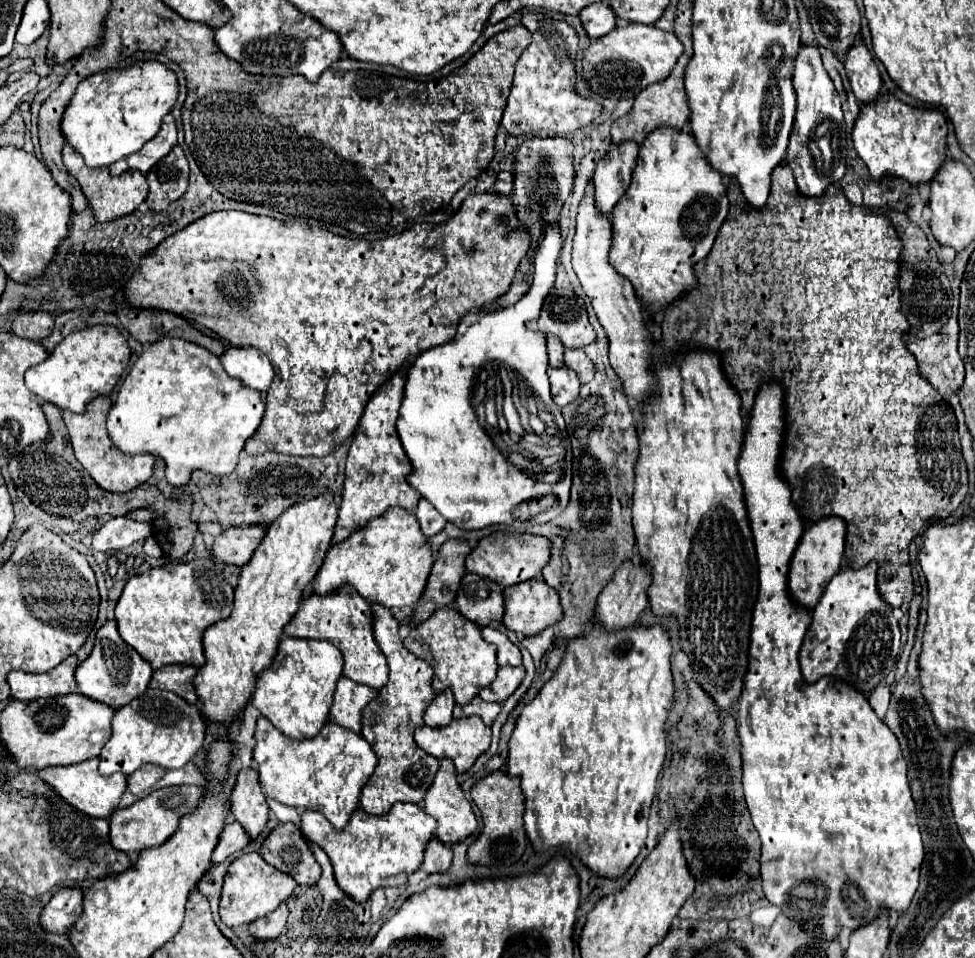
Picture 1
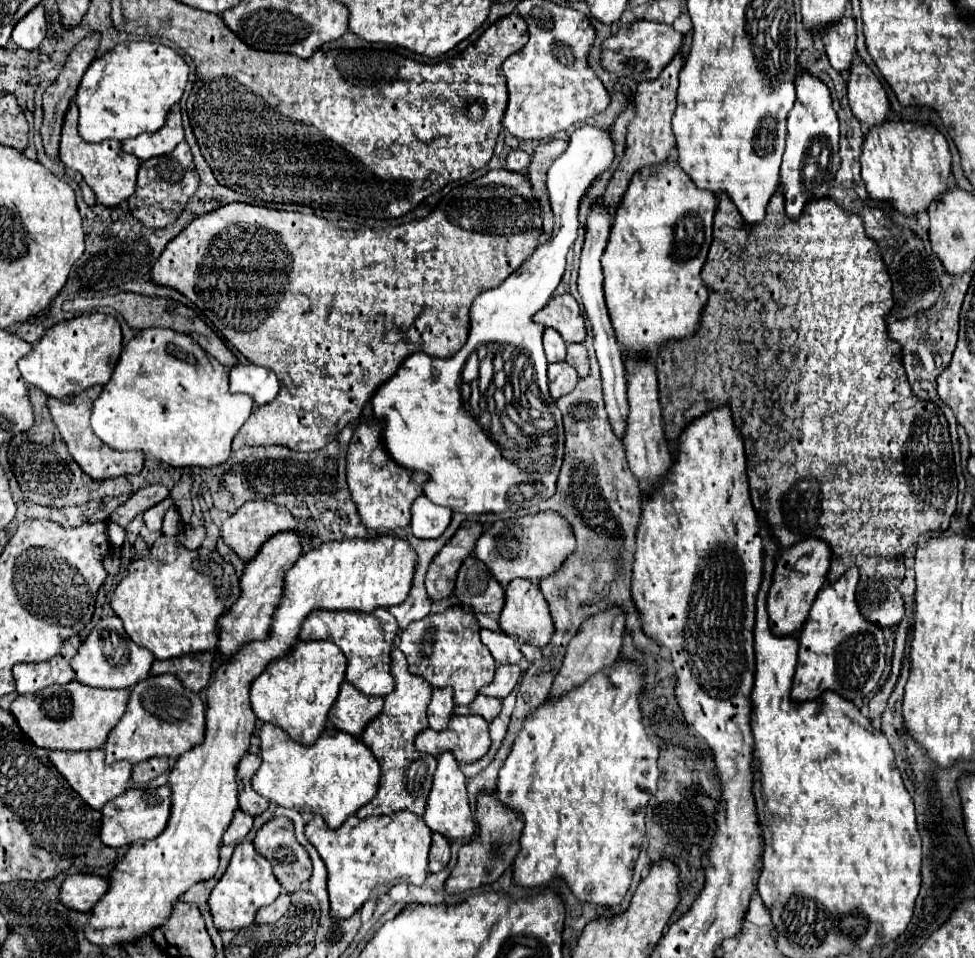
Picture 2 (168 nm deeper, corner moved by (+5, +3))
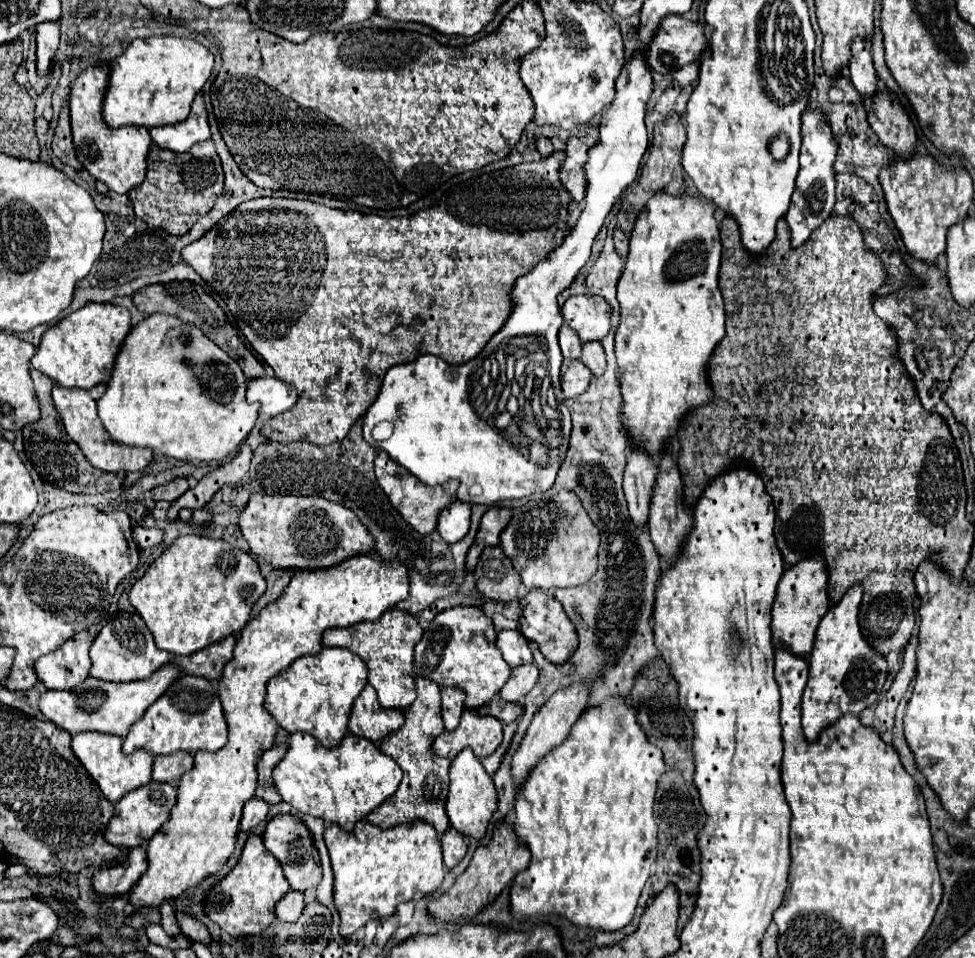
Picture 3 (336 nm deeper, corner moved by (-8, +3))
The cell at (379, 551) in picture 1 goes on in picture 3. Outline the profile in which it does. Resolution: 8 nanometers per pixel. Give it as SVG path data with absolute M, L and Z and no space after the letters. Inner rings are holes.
M353 555L347 561L341 561L327 569L315 571L299 571L293 575L291 583L283 591L283 595L267 605L255 619L251 619L243 631L239 633L233 659L225 665L223 677L219 681L219 699L225 711L227 727L229 727L229 741L215 753L199 751L195 753L193 769L183 773L177 787L177 807L171 811L171 821L155 833L147 847L147 871L141 875L137 885L129 893L129 903L135 909L143 907L161 907L163 901L179 897L183 891L197 887L209 875L219 873L231 853L235 851L239 821L243 805L255 795L257 787L257 759L265 749L275 745L277 721L267 713L263 707L265 703L265 685L271 677L285 671L295 659L303 655L317 653L321 649L321 635L329 627L351 627L361 621L375 621L387 609L395 607L399 601L409 597L409 569L401 561L383 561L373 559L371 555Z

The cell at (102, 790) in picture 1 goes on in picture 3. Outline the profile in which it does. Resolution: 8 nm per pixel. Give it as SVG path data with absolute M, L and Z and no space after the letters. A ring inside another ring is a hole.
M79 733L71 741L71 749L73 749L75 757L87 769L87 773L95 779L101 793L111 803L117 803L129 791L151 781L153 755L147 751L135 751L131 755L123 755L121 743L123 743L121 737L111 737L111 735L103 735L103 733Z

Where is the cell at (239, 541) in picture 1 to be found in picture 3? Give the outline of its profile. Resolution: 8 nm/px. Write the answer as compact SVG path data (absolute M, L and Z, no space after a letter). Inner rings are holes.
M255 493L239 515L239 529L247 539L251 553L279 569L331 567L347 557L371 553L373 545L371 535L363 529L363 523L351 509L323 497Z

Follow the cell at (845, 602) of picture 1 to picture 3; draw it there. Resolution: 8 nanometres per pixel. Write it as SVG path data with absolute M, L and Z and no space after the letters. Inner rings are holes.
M851 585L843 599L833 605L827 615L821 619L815 645L809 653L809 681L801 701L801 723L805 735L815 739L821 729L831 725L831 721L839 719L845 713L859 715L865 707L871 707L889 675L887 657L875 651L865 637L861 635L859 627L859 605L863 597L863 587Z

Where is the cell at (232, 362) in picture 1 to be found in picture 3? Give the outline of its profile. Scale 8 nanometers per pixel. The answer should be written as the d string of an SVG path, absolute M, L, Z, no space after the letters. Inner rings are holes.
M263 375L249 381L247 401L259 401L261 417L269 419L291 409L297 403L297 389L275 375Z

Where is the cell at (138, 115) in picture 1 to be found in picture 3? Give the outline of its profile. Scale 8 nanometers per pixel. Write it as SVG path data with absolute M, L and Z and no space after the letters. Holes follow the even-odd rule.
M149 37L149 41L145 41L145 39L133 39L133 41L129 43L129 47L127 47L119 57L115 57L113 61L109 61L109 83L107 83L107 91L105 91L105 99L103 99L103 121L105 121L105 125L107 125L109 129L121 129L121 127L129 127L129 125L153 129L153 127L161 127L161 125L171 125L171 123L181 123L181 121L185 121L187 115L189 115L193 97L201 91L201 87L203 87L205 81L209 79L211 69L213 69L213 55L211 55L203 45L199 45L197 41L179 39L179 37Z

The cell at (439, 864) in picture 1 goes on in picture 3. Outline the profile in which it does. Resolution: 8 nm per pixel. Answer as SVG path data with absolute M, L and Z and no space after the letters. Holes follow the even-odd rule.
M447 829L441 835L441 843L443 843L443 863L447 869L453 869L467 853L467 839L455 829Z

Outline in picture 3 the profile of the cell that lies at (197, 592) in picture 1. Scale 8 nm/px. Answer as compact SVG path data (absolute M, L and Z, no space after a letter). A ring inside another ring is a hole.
M199 535L177 537L133 585L131 605L155 637L155 645L173 655L191 655L233 633L249 621L253 603L265 591L257 561L223 539Z

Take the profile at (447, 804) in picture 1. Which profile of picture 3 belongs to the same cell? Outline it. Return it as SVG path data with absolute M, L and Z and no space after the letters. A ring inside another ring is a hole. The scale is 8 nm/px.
M467 747L463 749L453 761L451 761L451 769L449 769L449 795L447 795L447 817L449 817L449 825L459 831L461 835L473 837L473 839L483 839L489 819L493 815L493 811L497 809L497 793L495 793L495 785L493 779L487 775L487 771L483 769L483 765L479 763L479 759L473 755L473 751Z

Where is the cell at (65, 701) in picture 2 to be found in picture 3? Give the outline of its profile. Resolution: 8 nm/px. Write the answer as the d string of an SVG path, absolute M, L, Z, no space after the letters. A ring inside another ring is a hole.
M167 663L163 669L155 671L149 679L135 683L107 683L93 677L87 677L81 685L69 691L45 691L39 699L41 715L51 721L55 727L75 735L85 731L109 733L117 737L125 737L131 725L143 717L147 707L159 699L159 695L179 677L179 671Z

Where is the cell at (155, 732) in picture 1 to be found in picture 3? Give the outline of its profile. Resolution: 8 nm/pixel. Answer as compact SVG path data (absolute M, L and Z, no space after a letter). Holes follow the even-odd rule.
M183 675L145 711L145 715L133 723L129 735L123 739L123 753L145 749L153 755L169 755L175 751L219 751L227 741L227 725L221 709L221 701L213 691L213 685L195 675Z

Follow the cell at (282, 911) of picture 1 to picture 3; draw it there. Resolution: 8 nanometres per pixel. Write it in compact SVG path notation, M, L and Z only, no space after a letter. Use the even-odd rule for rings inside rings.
M289 891L275 907L275 915L279 921L297 921L299 915L303 913L305 901L303 901L303 893L295 893Z

